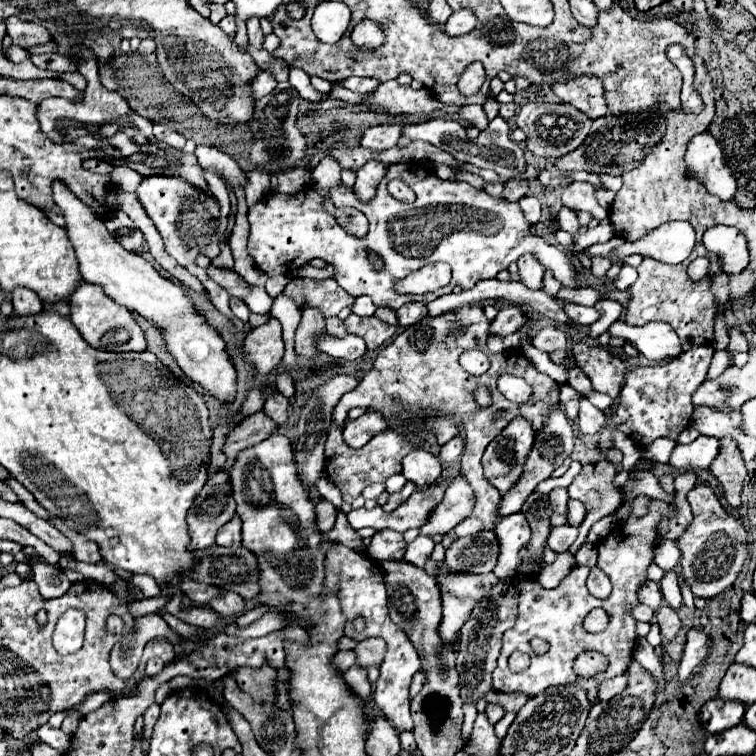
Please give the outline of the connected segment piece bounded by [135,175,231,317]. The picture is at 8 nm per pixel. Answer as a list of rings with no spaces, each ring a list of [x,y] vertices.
[[[151,175],[151,177],[143,177],[143,181],[137,187],[137,199],[143,205],[147,217],[155,223],[157,231],[163,237],[165,243],[165,251],[175,257],[175,261],[179,265],[183,265],[189,273],[197,275],[197,279],[203,283],[203,287],[209,291],[211,303],[227,317],[231,317],[231,309],[229,309],[229,295],[227,291],[223,291],[223,287],[215,285],[205,269],[195,269],[195,257],[201,253],[203,247],[207,247],[211,243],[211,237],[217,233],[219,229],[219,201],[209,195],[207,191],[201,191],[199,187],[193,187],[189,181],[185,181],[183,177],[171,177],[171,175]]]

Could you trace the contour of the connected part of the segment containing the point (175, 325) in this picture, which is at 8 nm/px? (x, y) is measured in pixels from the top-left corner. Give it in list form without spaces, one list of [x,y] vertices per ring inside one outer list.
[[[53,181],[51,193],[55,205],[65,217],[65,231],[69,235],[69,241],[73,243],[81,277],[87,283],[103,285],[107,295],[111,295],[117,303],[129,307],[129,311],[137,311],[145,319],[153,321],[159,329],[163,329],[167,347],[177,359],[183,373],[191,381],[201,383],[219,401],[229,403],[235,397],[235,367],[225,351],[225,341],[219,337],[217,329],[213,329],[197,313],[191,299],[187,297],[187,291],[179,283],[161,277],[155,267],[141,255],[125,251],[105,229],[103,219],[93,213],[91,207],[87,207],[77,195],[73,195],[63,181]]]

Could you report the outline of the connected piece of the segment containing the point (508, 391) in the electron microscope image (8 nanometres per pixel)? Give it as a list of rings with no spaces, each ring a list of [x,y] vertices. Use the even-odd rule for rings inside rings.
[[[503,375],[497,381],[497,387],[509,401],[515,401],[515,403],[527,403],[531,395],[531,385],[525,379],[513,377],[513,375]]]

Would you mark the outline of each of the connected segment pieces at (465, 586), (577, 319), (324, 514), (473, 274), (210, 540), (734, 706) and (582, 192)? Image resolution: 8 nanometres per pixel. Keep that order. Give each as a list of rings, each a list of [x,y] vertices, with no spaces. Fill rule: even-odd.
[[[445,561],[437,563],[437,585],[441,591],[441,603],[443,603],[443,619],[439,623],[439,637],[443,639],[443,643],[451,649],[455,649],[455,645],[461,639],[461,629],[463,625],[471,619],[471,611],[475,609],[475,605],[489,595],[489,591],[493,589],[493,583],[497,583],[499,579],[495,577],[495,573],[485,573],[485,575],[471,575],[471,573],[459,573],[459,571],[451,571],[447,567]]]
[[[571,301],[563,303],[563,311],[577,325],[591,325],[593,321],[599,319],[599,313],[597,313],[595,307],[583,307],[583,305],[577,305],[577,303],[571,303]]]
[[[321,499],[317,503],[317,507],[315,507],[315,515],[317,515],[317,521],[315,521],[317,529],[321,533],[327,533],[333,527],[333,523],[335,523],[335,507],[329,501]]]
[[[419,163],[389,165],[383,181],[379,183],[375,199],[369,203],[359,203],[353,195],[353,189],[343,185],[331,189],[331,199],[335,207],[355,207],[365,213],[365,217],[369,219],[369,233],[363,239],[345,233],[337,225],[335,217],[323,211],[321,197],[311,187],[305,187],[293,197],[269,193],[249,209],[249,255],[269,277],[287,273],[319,257],[335,265],[335,279],[347,293],[351,293],[353,297],[369,295],[377,307],[389,309],[399,309],[409,301],[429,303],[445,293],[451,293],[455,285],[459,285],[461,289],[471,289],[477,281],[495,277],[499,271],[507,269],[511,263],[515,263],[527,253],[533,255],[545,269],[551,269],[553,277],[561,281],[561,287],[579,289],[577,265],[585,255],[607,257],[613,265],[623,265],[631,253],[639,253],[659,259],[663,263],[677,265],[683,263],[695,247],[695,229],[691,227],[691,223],[669,221],[663,223],[659,229],[651,231],[651,235],[647,235],[647,239],[643,241],[631,243],[613,237],[607,243],[597,243],[583,249],[579,255],[575,255],[573,261],[573,255],[567,255],[563,249],[545,243],[543,237],[531,231],[531,225],[517,203],[495,199],[485,191],[475,189],[467,181],[439,179],[435,171],[421,167]],[[391,179],[405,181],[417,193],[417,199],[411,205],[393,199],[387,193],[387,183]],[[365,249],[381,255],[385,265],[379,273],[369,273]],[[437,261],[445,261],[451,267],[453,275],[447,287],[425,295],[403,295],[395,291],[395,285],[401,279],[405,279],[413,271],[419,271],[423,265]]]
[[[227,467],[209,475],[205,487],[193,501],[193,509],[187,515],[191,549],[203,549],[215,543],[219,527],[223,527],[235,515],[235,499]]]
[[[711,699],[701,707],[699,723],[705,733],[715,735],[739,725],[743,721],[743,711],[745,707],[739,707],[739,703],[719,703],[719,699]]]
[[[571,183],[567,187],[563,187],[563,195],[561,195],[561,201],[565,207],[569,209],[575,209],[575,211],[585,211],[585,209],[591,209],[589,213],[595,217],[595,219],[605,219],[607,217],[607,211],[601,209],[593,197],[593,191],[595,187],[591,183]]]

